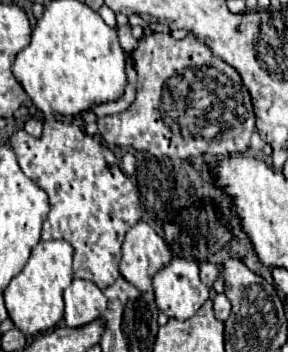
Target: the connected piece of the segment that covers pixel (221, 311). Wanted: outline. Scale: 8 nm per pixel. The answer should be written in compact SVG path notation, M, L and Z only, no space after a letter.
M219 293L219 295L213 299L213 303L215 303L215 317L217 317L219 321L225 321L225 319L229 317L229 313L231 313L231 303L229 303L227 295L225 295L225 293Z

